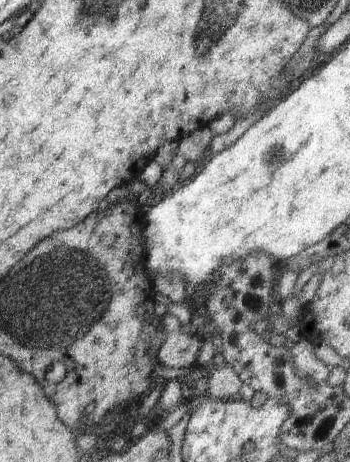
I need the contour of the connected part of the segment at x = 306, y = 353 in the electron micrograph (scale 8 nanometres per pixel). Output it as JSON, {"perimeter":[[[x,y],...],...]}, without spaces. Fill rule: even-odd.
{"perimeter":[[[301,339],[297,344],[290,348],[292,352],[295,369],[300,377],[309,377],[313,382],[322,383],[327,381],[332,368],[320,361],[315,356],[314,348],[316,344]]]}

